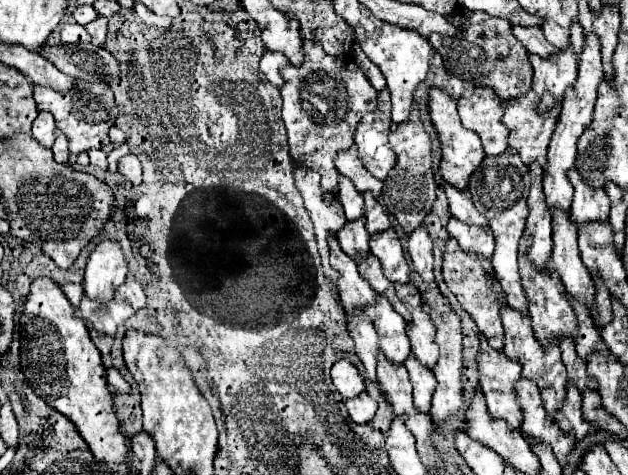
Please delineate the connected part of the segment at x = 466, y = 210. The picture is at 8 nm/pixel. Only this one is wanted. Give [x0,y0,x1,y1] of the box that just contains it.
[443,183,489,227]

